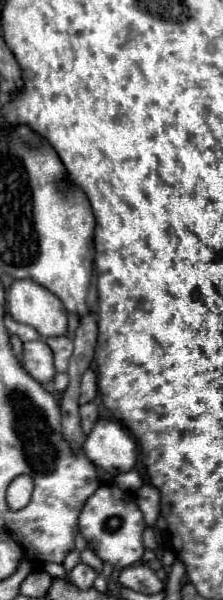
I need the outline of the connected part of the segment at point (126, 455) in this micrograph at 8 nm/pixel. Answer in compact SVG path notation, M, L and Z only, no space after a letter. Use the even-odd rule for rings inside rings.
M98 419L84 443L86 457L108 475L126 473L136 463L136 443L114 419Z

